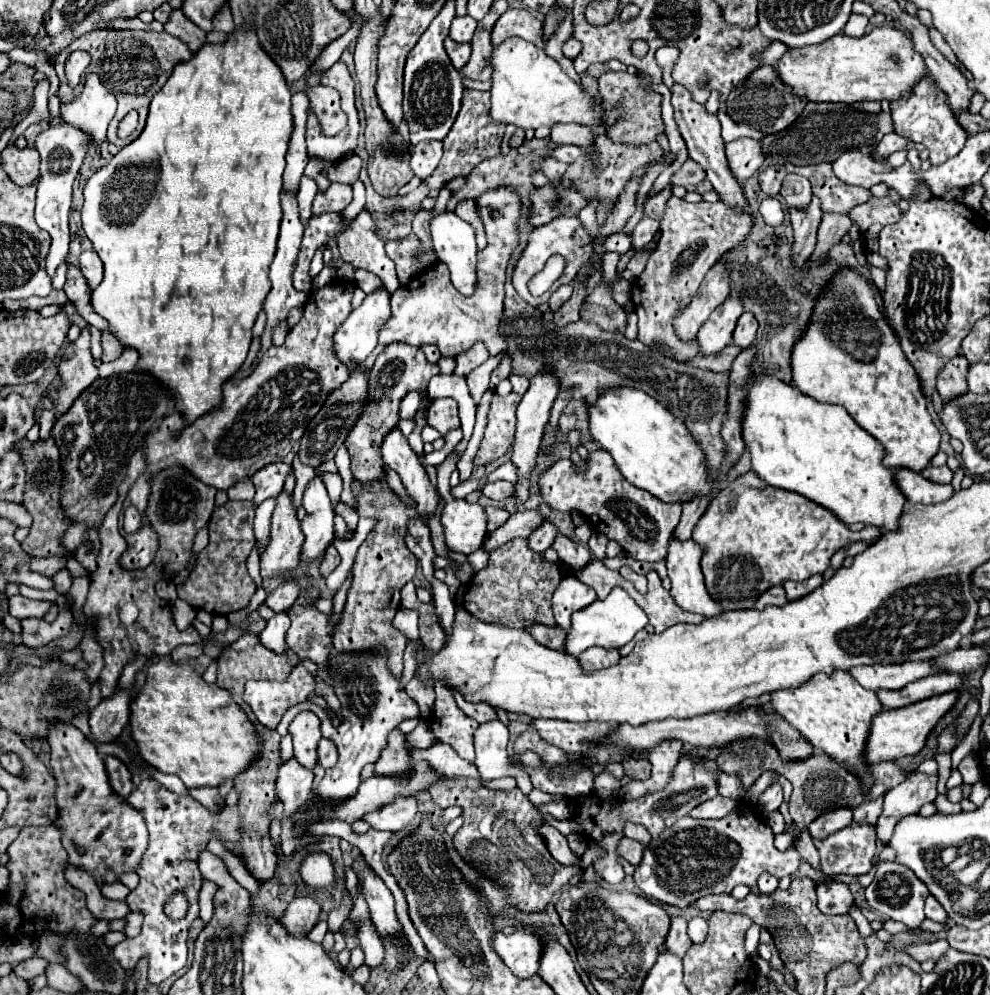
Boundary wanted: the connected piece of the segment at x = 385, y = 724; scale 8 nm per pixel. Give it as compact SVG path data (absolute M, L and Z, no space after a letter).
M336 652L330 658L330 668L326 674L328 682L332 680L334 692L342 702L342 714L346 718L344 724L334 728L328 717L317 715L321 721L322 738L328 738L338 748L338 762L334 768L326 770L320 786L314 790L312 800L316 804L340 804L350 800L360 786L360 772L366 764L376 762L382 748L386 746L388 734L406 718L418 716L418 706L406 692L398 688L398 680L388 674L384 666L384 656L338 656Z

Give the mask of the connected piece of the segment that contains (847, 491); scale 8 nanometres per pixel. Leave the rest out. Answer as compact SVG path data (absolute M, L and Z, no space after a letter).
M762 376L748 388L746 400L746 416L744 416L744 442L746 450L752 456L752 470L770 486L790 490L802 494L804 498L816 502L818 506L830 510L840 522L856 524L862 522L866 526L878 526L884 530L898 530L898 520L902 516L902 508L906 498L916 504L938 504L952 498L954 488L936 484L926 480L918 472L910 472L908 468L890 470L882 464L884 460L884 446L874 440L866 430L862 430L852 416L842 406L832 404L818 404L814 398L804 396L796 388L784 384L774 376Z

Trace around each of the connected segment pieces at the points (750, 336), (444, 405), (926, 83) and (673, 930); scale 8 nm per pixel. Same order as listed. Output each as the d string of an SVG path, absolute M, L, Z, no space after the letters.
M744 312L734 330L734 344L742 350L750 348L756 338L756 330L758 330L758 320L754 318L752 312Z
M438 398L428 408L428 424L440 434L446 434L452 428L460 426L458 404L452 398Z
M922 78L914 88L902 92L900 100L890 102L890 110L892 110L894 132L914 144L918 144L918 142L924 144L930 152L932 166L946 162L948 158L956 156L964 148L968 134L958 124L950 104L948 104L948 96L936 86L936 82L932 78Z
M672 918L672 926L670 926L670 932L666 936L666 942L664 942L664 948L672 954L676 954L678 958L684 958L686 950L690 948L690 938L686 934L686 920L684 918Z

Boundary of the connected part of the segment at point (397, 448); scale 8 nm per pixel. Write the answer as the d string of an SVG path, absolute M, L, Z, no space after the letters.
M398 428L394 432L390 432L390 436L386 436L386 440L382 444L382 458L384 458L386 466L392 468L400 476L400 480L406 488L406 494L416 504L418 516L428 524L426 518L430 518L438 512L440 496L438 496L436 488L432 486L432 482L428 480L428 474L426 474L420 458L408 446L406 436L402 436L402 432Z

